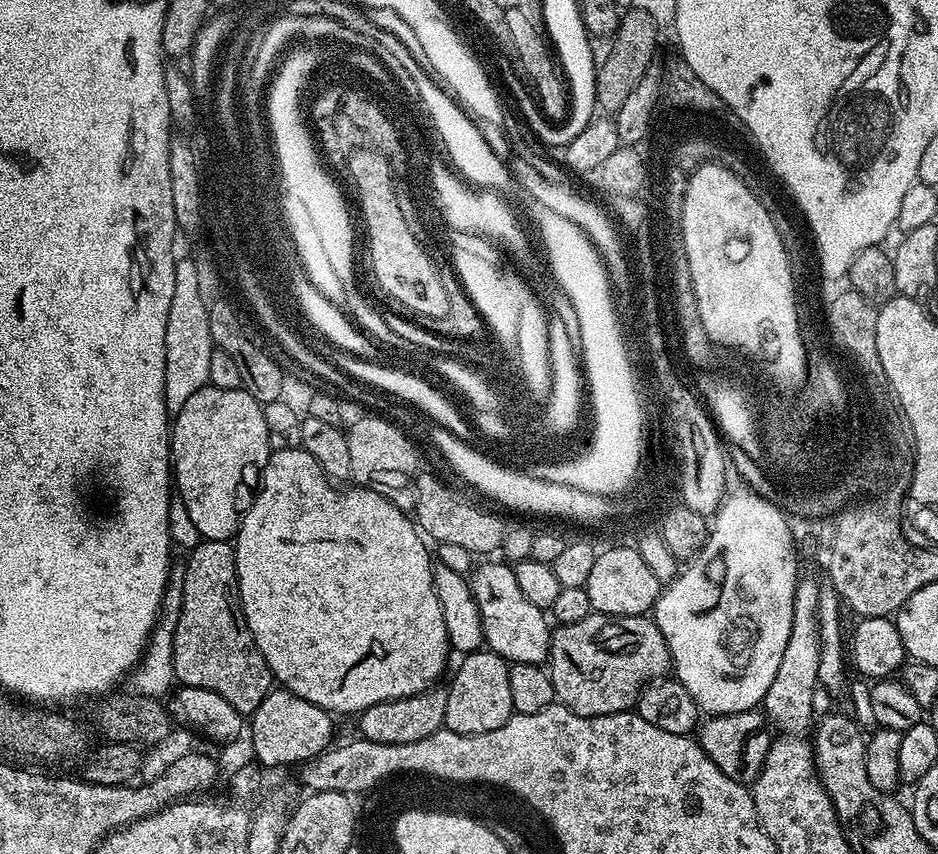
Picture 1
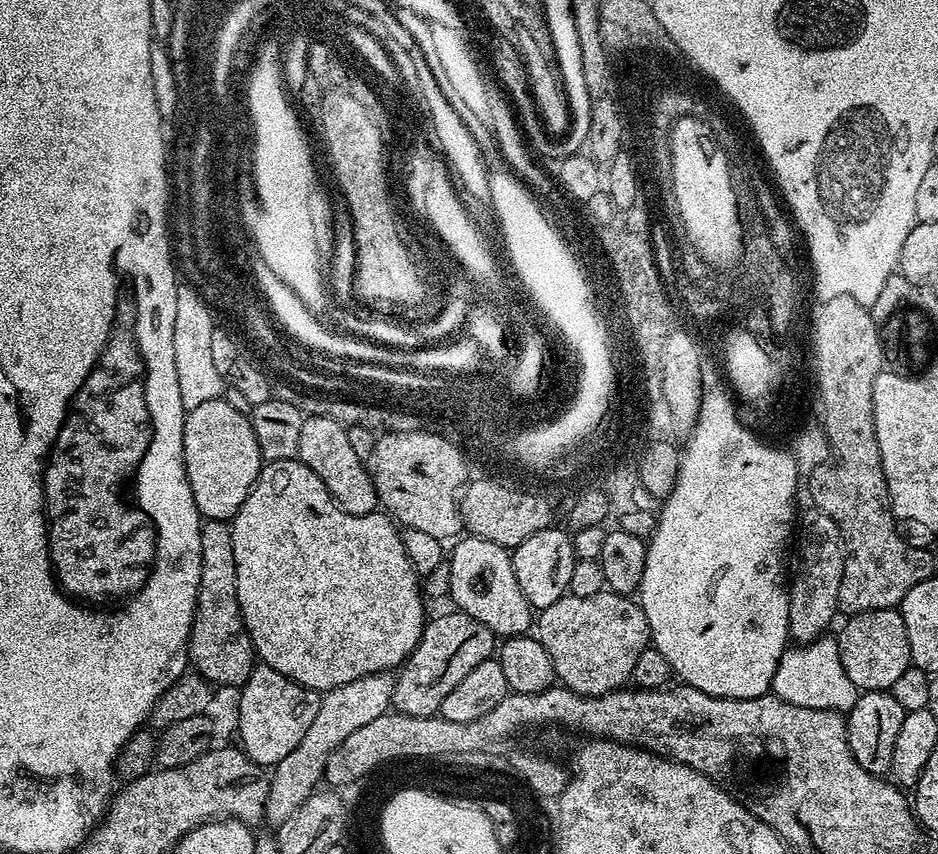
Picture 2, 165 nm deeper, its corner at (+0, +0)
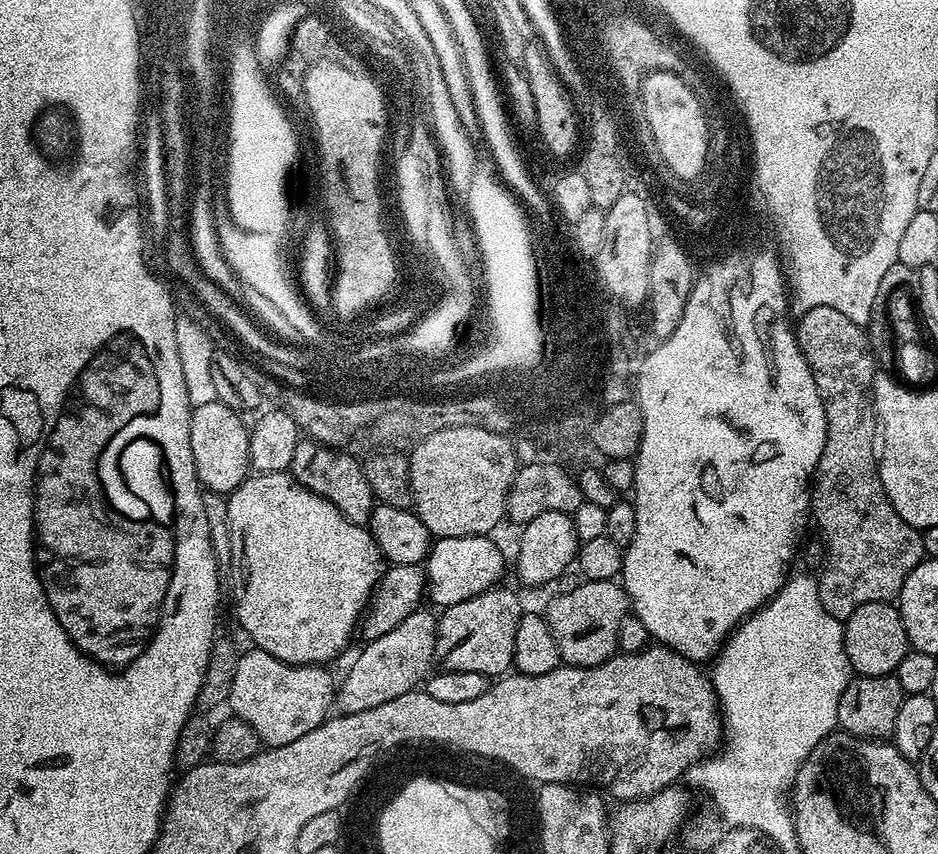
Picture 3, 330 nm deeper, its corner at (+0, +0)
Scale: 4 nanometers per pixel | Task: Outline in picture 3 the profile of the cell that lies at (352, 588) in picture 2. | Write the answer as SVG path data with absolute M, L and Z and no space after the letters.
M261 472L249 475L227 497L228 525L230 526L230 546L232 547L232 600L236 603L236 620L244 627L246 635L252 639L255 647L262 649L266 654L274 654L287 664L318 664L331 665L331 660L347 646L358 632L358 625L365 615L372 599L376 585L380 583L386 567L384 555L378 550L372 533L362 524L355 524L347 520L343 514L326 498L311 492L306 486L297 484L288 472Z

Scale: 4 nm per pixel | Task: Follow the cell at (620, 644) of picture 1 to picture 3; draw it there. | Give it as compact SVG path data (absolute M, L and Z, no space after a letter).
M584 580L569 592L560 592L548 604L546 619L558 642L561 661L573 668L593 668L617 651L618 630L630 614L628 594L616 580Z

